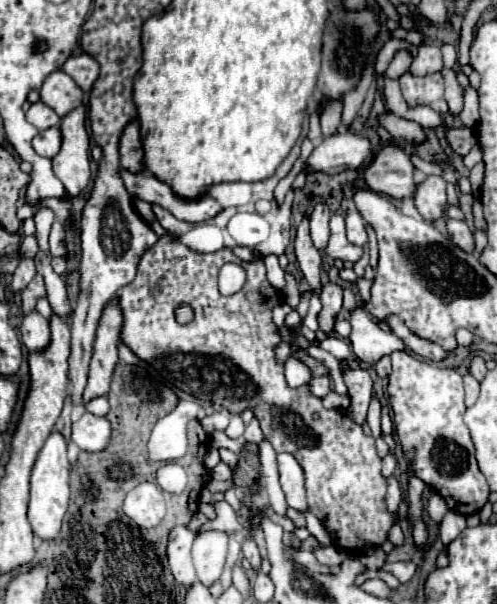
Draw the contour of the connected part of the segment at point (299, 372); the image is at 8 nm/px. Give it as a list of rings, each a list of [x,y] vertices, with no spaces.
[[[290,357],[290,359],[284,363],[284,373],[286,373],[286,383],[288,383],[288,387],[292,387],[292,389],[302,387],[302,385],[306,385],[306,383],[312,379],[310,369],[304,367],[302,361],[298,361],[298,359],[294,359],[294,357]]]

